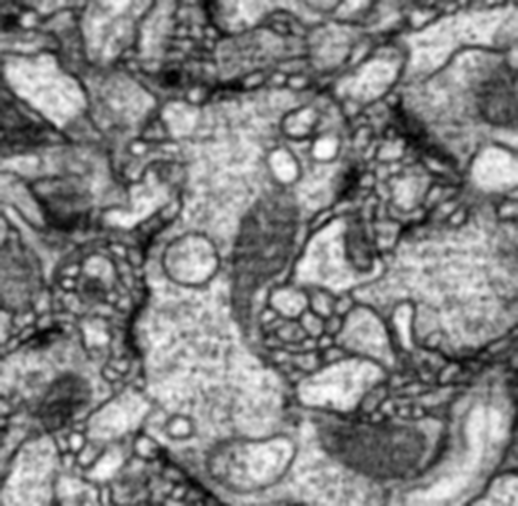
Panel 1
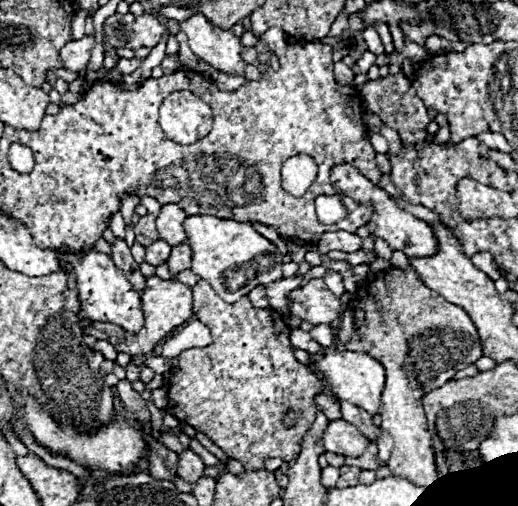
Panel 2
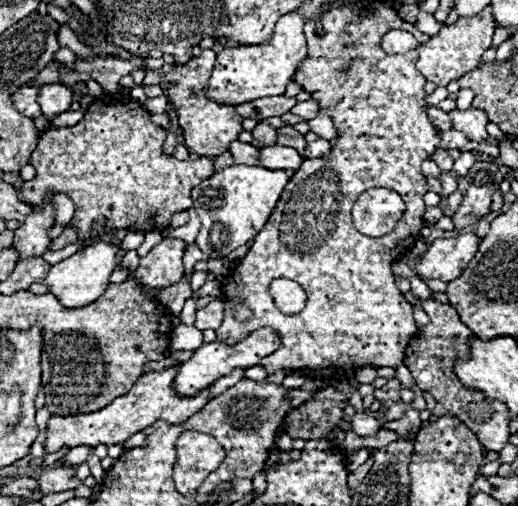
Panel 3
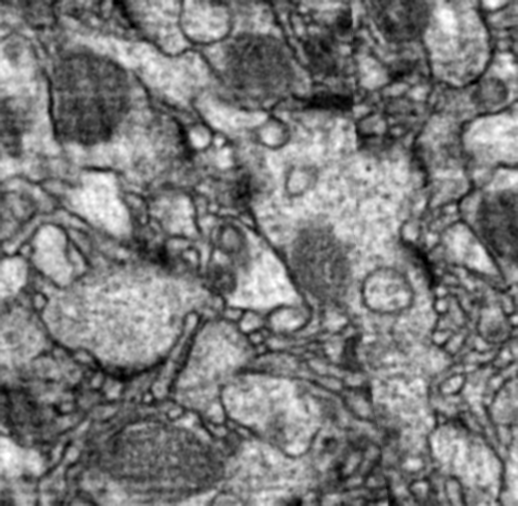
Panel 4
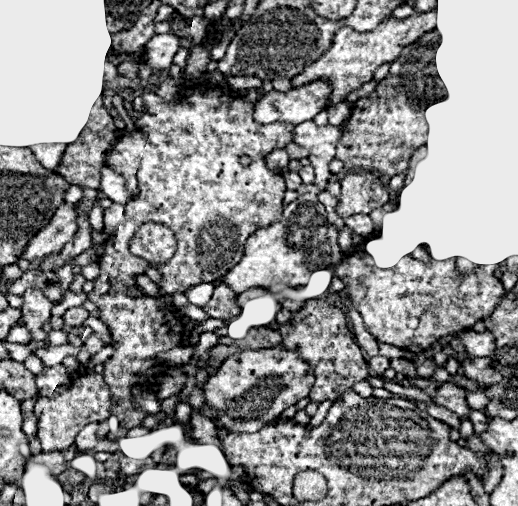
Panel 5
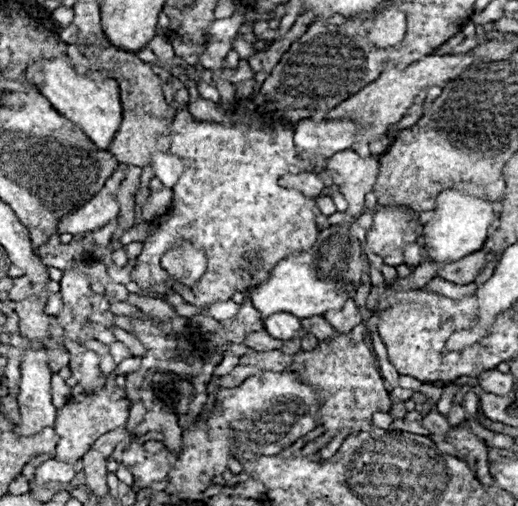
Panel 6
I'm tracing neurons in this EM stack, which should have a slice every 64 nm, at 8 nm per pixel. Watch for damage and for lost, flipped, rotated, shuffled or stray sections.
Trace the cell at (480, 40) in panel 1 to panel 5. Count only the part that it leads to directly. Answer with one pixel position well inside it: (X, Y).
(351, 62)

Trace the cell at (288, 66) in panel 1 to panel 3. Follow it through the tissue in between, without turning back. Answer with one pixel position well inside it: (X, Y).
(295, 396)

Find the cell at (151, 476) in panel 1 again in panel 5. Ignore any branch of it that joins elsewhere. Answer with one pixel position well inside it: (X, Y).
(87, 440)

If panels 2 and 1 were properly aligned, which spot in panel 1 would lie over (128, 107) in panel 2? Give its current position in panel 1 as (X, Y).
(164, 309)

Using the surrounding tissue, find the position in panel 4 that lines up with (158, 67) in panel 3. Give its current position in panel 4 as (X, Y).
(167, 406)

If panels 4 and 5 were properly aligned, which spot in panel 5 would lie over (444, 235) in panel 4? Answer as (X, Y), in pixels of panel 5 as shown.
(84, 216)

